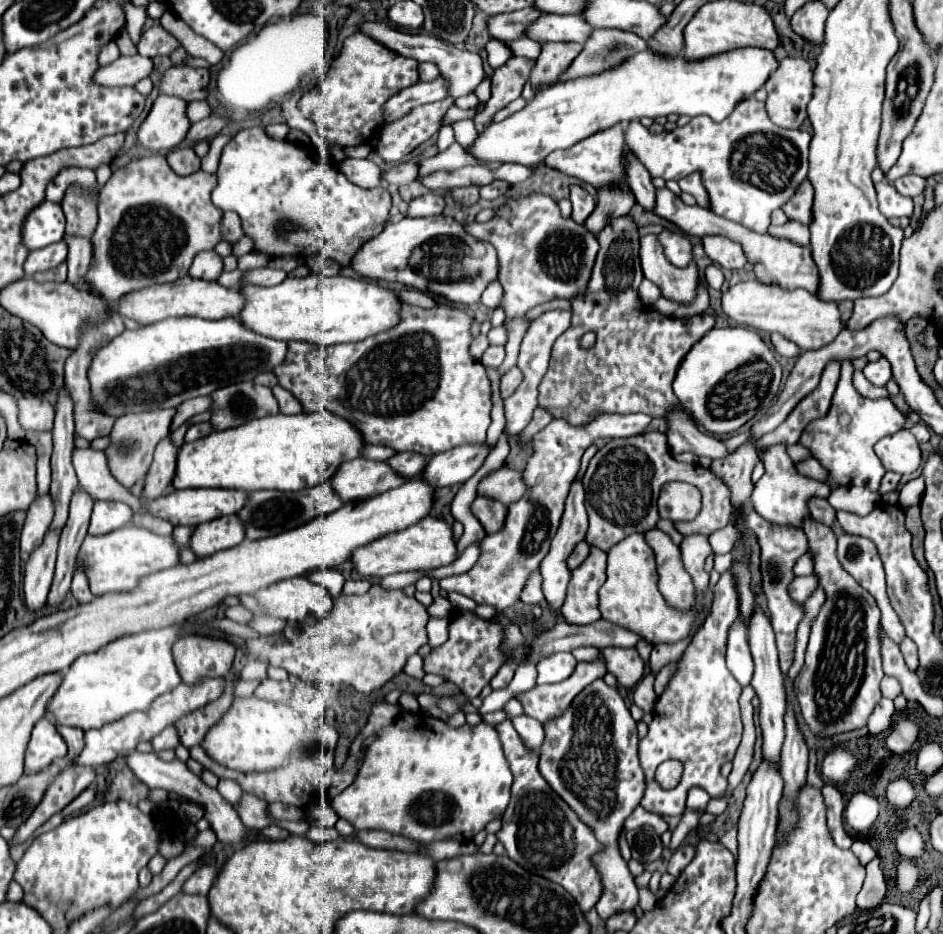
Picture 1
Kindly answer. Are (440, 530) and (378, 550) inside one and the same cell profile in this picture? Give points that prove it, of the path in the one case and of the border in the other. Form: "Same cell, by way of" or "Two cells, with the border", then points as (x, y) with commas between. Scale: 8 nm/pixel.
Same cell, by way of (417, 534)

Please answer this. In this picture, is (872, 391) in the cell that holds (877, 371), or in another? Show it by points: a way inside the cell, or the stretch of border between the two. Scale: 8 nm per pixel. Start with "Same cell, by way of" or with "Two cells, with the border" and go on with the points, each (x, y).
Two cells, with the border (862, 371), (863, 375), (873, 385), (886, 386)

